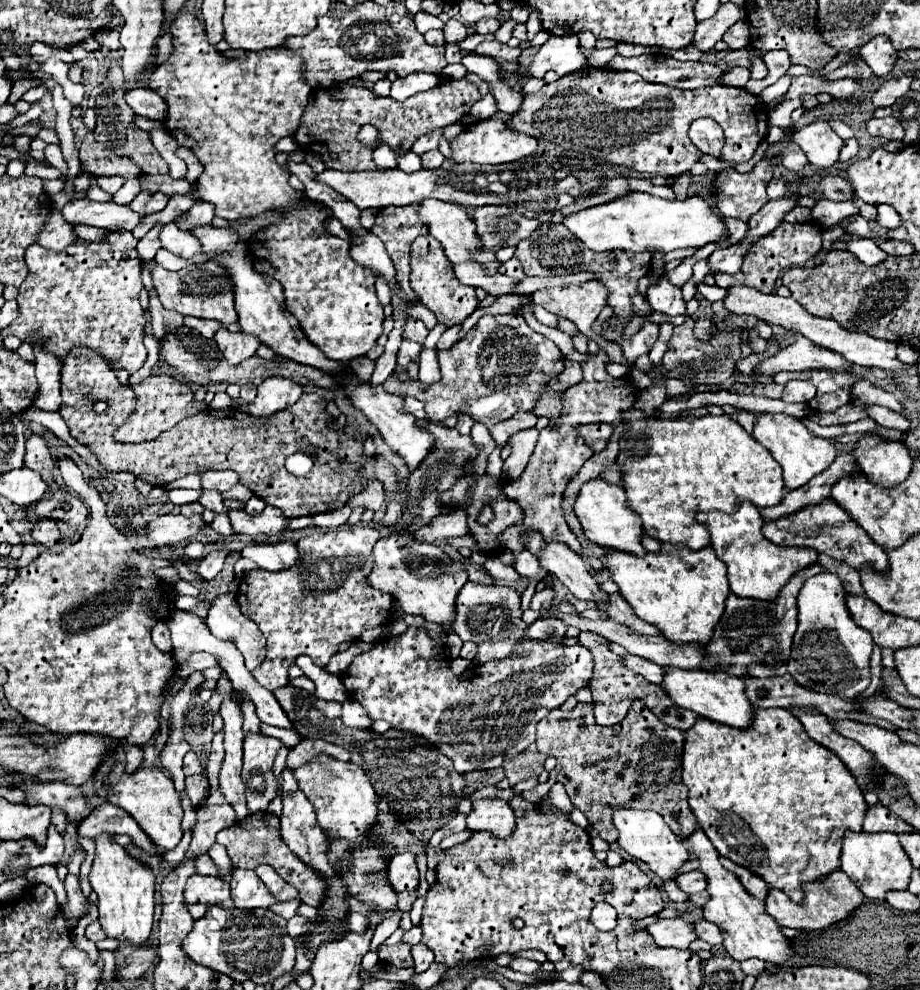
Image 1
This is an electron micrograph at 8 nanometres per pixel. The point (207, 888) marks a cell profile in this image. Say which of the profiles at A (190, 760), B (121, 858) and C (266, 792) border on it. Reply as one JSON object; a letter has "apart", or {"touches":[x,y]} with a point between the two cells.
{"A":"apart","B":"apart","C":"apart"}

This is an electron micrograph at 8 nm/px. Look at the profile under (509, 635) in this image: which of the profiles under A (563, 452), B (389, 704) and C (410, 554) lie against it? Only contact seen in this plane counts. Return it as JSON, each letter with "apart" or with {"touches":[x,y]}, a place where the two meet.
{"A":{"touches":[520,604]},"B":{"touches":[504,656]},"C":{"touches":[453,614]}}

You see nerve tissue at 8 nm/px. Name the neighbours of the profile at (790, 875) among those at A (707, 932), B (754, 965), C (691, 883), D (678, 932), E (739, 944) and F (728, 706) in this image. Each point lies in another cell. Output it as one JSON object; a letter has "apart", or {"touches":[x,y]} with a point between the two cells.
{"A":"apart","B":"apart","C":"apart","D":"apart","E":{"touches":[710,841]},"F":{"touches":[729,724]}}

